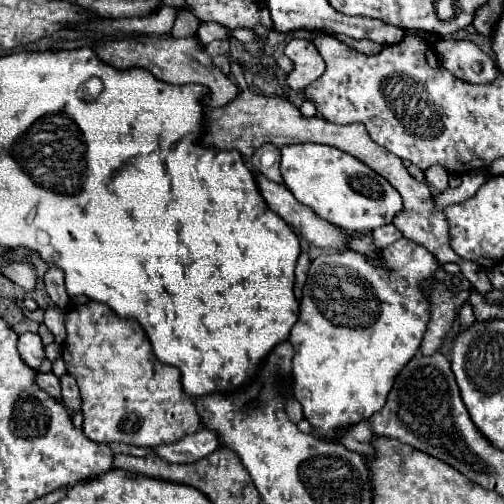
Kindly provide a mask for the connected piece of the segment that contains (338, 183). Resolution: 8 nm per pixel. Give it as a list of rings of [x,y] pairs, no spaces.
[[[295,144],[281,148],[281,176],[291,194],[319,218],[351,232],[365,234],[391,224],[403,212],[399,192],[369,166],[347,152],[325,144]]]

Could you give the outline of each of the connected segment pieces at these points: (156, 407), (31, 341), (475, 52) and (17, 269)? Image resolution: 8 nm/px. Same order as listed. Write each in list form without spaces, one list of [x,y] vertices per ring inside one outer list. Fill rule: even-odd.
[[[87,302],[83,306],[73,306],[65,312],[65,326],[67,326],[67,340],[65,340],[65,348],[63,348],[63,360],[65,360],[65,366],[67,366],[67,372],[77,380],[77,386],[81,390],[81,400],[83,400],[83,432],[89,440],[93,442],[123,442],[123,444],[131,444],[131,446],[151,446],[151,448],[157,448],[157,446],[165,446],[165,444],[173,444],[177,440],[181,440],[183,436],[187,434],[193,434],[199,430],[199,416],[195,412],[195,406],[193,406],[193,400],[183,392],[183,386],[181,386],[181,372],[175,368],[175,366],[167,366],[167,364],[161,364],[155,356],[153,356],[153,350],[151,350],[151,344],[145,336],[145,332],[141,330],[141,326],[135,322],[135,320],[121,320],[117,318],[105,304],[99,304],[99,302]]]
[[[33,332],[21,334],[17,348],[21,352],[21,358],[25,358],[33,370],[37,370],[41,366],[41,362],[45,360],[45,350],[43,350],[43,342],[41,342],[39,334],[33,334]]]
[[[443,38],[441,42],[435,44],[435,52],[437,52],[441,64],[455,78],[459,78],[463,82],[489,84],[489,82],[495,82],[499,76],[495,62],[485,52],[481,52],[473,42]],[[473,64],[481,66],[479,74],[473,70]]]
[[[11,264],[3,270],[7,278],[11,278],[15,284],[19,284],[25,290],[35,290],[35,270],[27,264]]]

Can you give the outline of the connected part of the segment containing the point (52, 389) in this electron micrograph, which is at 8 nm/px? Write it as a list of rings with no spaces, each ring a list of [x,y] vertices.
[[[37,374],[37,384],[55,400],[61,400],[61,384],[59,384],[59,378],[55,374]]]

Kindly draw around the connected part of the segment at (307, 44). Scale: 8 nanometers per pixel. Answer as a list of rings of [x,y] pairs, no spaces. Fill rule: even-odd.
[[[294,38],[285,46],[285,54],[295,64],[293,72],[287,76],[287,84],[295,90],[309,86],[325,71],[324,60],[310,40]]]

